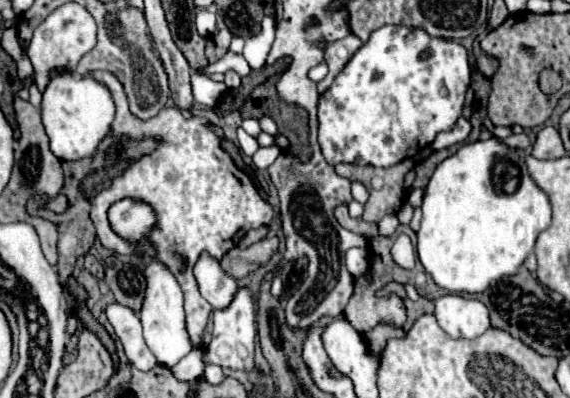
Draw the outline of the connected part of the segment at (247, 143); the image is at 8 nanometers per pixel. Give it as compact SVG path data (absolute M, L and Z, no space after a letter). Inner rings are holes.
M237 129L237 137L239 137L239 149L245 153L245 155L253 155L259 147L257 139L253 139L251 135L247 135L243 129Z

